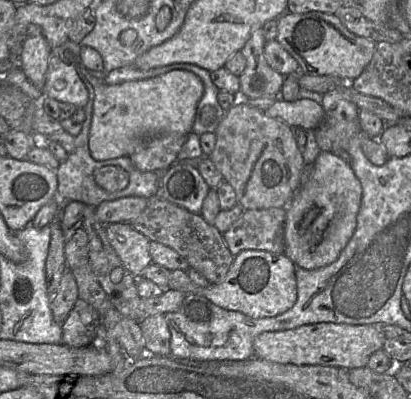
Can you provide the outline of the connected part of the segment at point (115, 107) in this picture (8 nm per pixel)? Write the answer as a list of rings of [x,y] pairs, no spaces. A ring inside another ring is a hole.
[[[78,66],[80,77],[88,80],[94,90],[93,113],[89,131],[89,151],[95,160],[129,156],[135,149],[135,139],[163,134],[189,135],[194,125],[197,107],[204,93],[202,80],[193,72],[173,70],[143,80],[120,84],[104,84]]]

